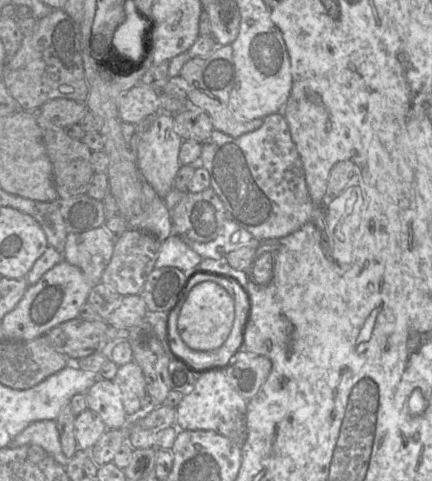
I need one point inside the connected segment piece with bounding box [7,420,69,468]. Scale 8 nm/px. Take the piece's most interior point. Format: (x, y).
(45, 434)

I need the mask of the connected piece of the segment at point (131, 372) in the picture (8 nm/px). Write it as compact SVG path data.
M131 361L118 367L114 379L122 393L122 403L127 415L138 412L146 394L146 383L140 366Z

